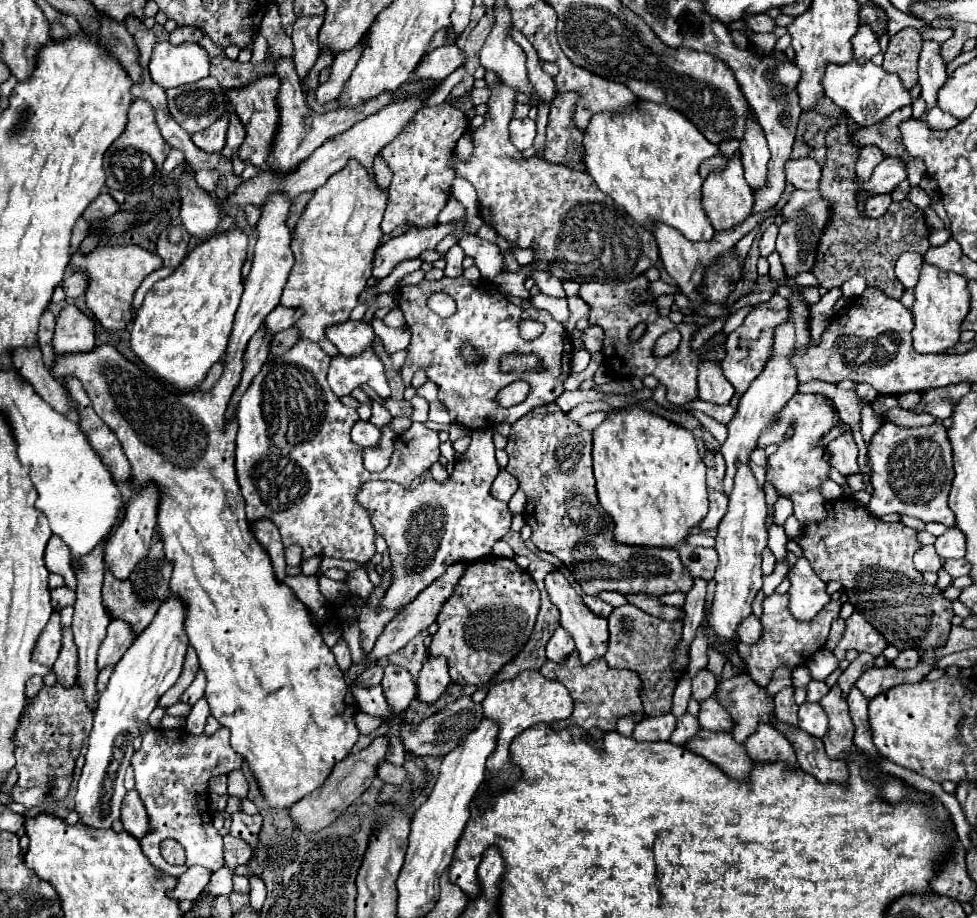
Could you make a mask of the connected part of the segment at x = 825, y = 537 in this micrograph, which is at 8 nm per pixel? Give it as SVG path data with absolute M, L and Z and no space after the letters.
M839 497L827 501L827 517L819 521L819 525L805 525L803 533L795 537L795 541L801 545L803 555L815 573L825 583L839 581L855 611L861 613L889 641L889 645L895 645L899 651L924 650L923 663L919 663L915 669L901 671L895 667L873 667L863 673L863 677L857 681L857 689L863 693L863 697L869 701L901 683L923 681L937 663L933 649L945 645L955 613L953 603L943 597L943 591L925 583L923 575L913 567L913 555L917 549L921 549L917 531L905 527L903 523L885 523L873 517L867 507L855 499Z

